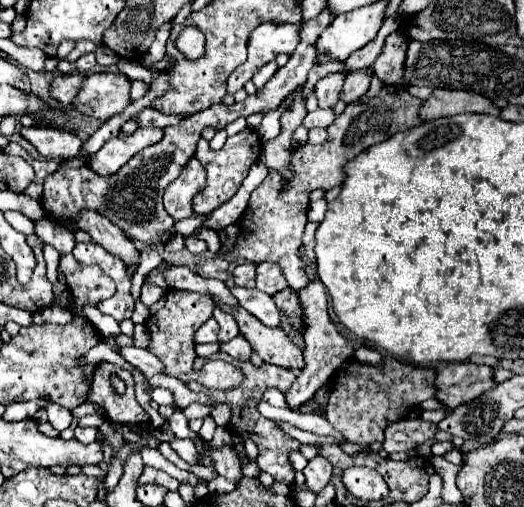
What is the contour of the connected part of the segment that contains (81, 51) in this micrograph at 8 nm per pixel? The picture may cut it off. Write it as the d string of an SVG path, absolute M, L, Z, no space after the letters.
M87 40L76 42L72 52L68 55L67 58L64 58L64 60L75 62L80 56L90 52L95 52L96 48L97 46L95 44L92 44L92 42L88 42Z

